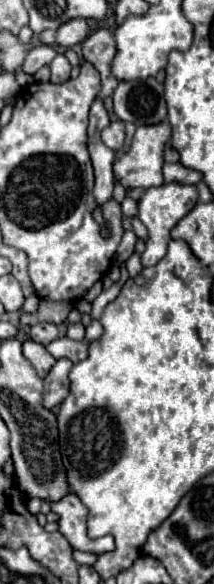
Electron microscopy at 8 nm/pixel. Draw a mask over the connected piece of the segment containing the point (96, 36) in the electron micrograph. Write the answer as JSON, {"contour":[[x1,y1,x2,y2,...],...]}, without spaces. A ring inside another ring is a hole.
{"contour":[[100,28,92,32,80,46,82,46,82,58,100,72,100,78,102,78,100,96,112,96,114,88,118,86,118,82,110,74,110,62,116,54,116,42,112,32,106,28]]}

